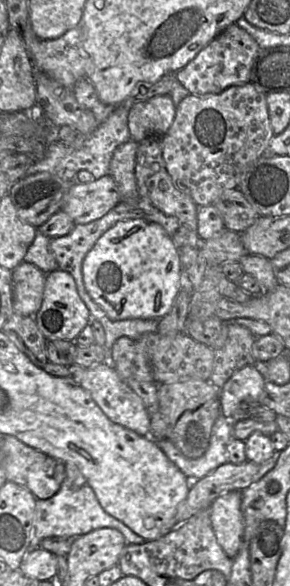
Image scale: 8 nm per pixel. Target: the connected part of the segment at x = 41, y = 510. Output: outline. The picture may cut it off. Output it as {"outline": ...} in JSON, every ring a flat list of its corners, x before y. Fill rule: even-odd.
{"outline":[[65,478,59,491,49,499,36,499,33,533,28,552,40,548,40,543,50,537,78,537,100,528,118,530,125,538,126,544,142,544,145,540,129,529,118,519,109,515,100,505,93,489,85,484,73,489,72,483]]}

